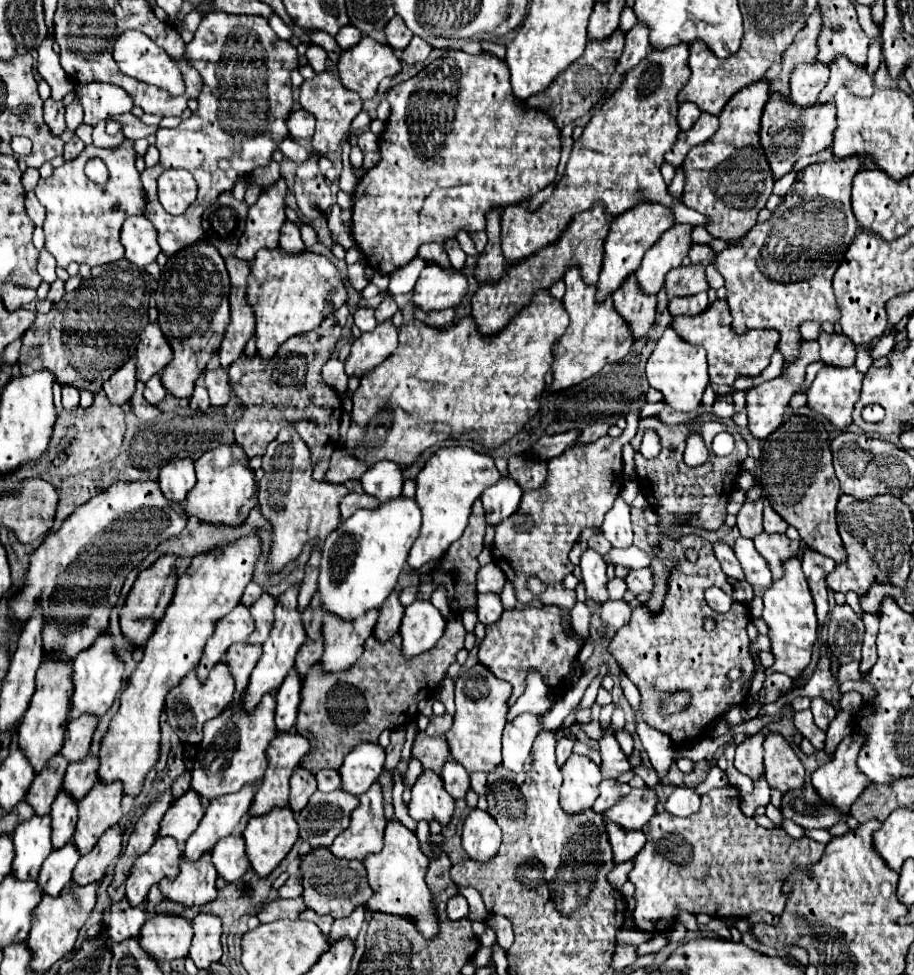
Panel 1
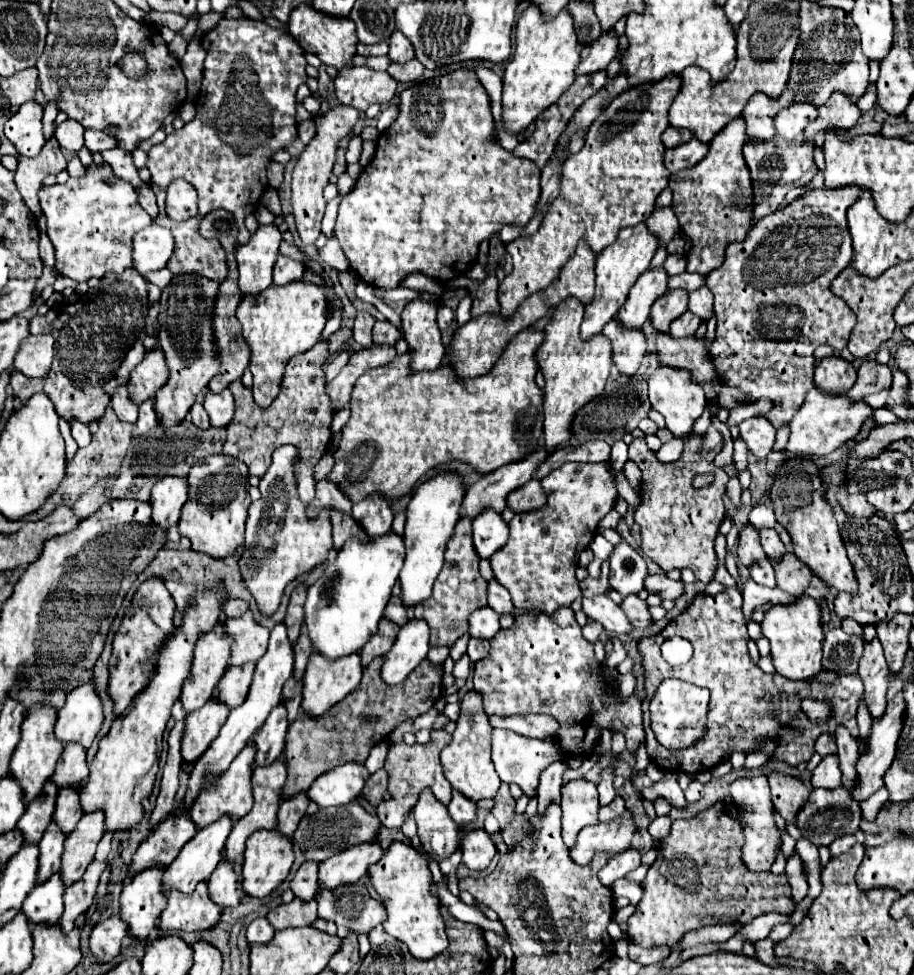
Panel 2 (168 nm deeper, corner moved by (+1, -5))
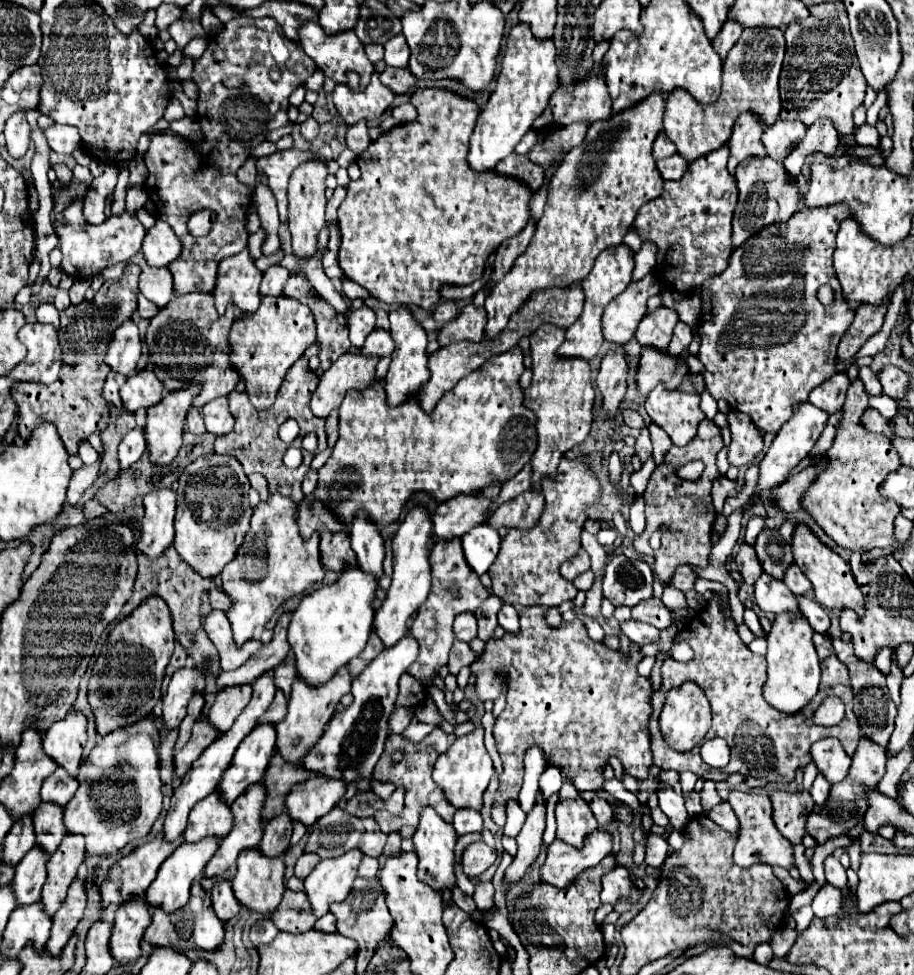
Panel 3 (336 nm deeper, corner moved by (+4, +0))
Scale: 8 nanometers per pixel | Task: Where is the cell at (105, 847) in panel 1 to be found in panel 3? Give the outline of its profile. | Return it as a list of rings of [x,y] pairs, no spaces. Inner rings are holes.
[[[75,879],[67,891],[65,901],[61,903],[59,911],[53,917],[53,929],[51,929],[51,937],[47,941],[47,949],[53,955],[59,955],[59,951],[65,947],[65,943],[69,941],[73,929],[77,927],[77,923],[83,919],[83,911],[87,905],[87,889],[85,889],[87,881],[85,879]]]

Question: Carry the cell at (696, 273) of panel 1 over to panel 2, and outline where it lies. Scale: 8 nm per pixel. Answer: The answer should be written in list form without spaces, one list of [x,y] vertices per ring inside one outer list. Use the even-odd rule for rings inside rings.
[[[674,290],[670,294],[660,296],[654,302],[652,312],[650,312],[650,322],[652,322],[654,330],[668,332],[670,322],[686,312],[686,308],[688,308],[686,302],[688,302],[688,292],[686,290]]]

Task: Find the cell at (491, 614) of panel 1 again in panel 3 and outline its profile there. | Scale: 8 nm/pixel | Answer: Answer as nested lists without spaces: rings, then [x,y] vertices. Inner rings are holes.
[[[465,611],[465,613],[457,615],[457,619],[455,619],[455,637],[459,641],[465,641],[465,643],[469,643],[471,639],[477,637],[477,617],[475,617],[475,613]]]

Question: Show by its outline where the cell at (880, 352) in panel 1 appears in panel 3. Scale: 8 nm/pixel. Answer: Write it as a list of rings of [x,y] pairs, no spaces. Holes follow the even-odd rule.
[[[839,409],[837,413],[833,413],[833,415],[827,419],[827,425],[825,425],[825,429],[817,440],[815,447],[808,453],[808,455],[814,459],[813,465],[818,463],[819,459],[825,455],[826,451],[833,444],[837,427],[839,427],[839,425],[835,425],[835,423],[841,423],[841,417],[843,417],[843,411]]]

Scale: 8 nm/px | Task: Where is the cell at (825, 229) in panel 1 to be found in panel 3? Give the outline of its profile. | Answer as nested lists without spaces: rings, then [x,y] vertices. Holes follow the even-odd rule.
[[[845,203],[829,207],[801,207],[787,221],[771,223],[755,233],[731,253],[723,273],[709,277],[701,285],[701,347],[699,359],[705,365],[705,387],[715,399],[725,399],[731,409],[747,413],[759,429],[775,433],[791,417],[795,403],[807,401],[807,395],[827,377],[831,377],[837,359],[837,345],[855,311],[849,307],[833,269],[835,235],[841,219],[849,215]],[[829,283],[835,291],[835,305],[823,307],[817,301],[819,285]]]

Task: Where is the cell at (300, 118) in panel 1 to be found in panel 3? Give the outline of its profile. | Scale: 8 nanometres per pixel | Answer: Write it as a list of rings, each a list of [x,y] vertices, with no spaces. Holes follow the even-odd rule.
[[[309,117],[309,119],[305,119],[305,121],[301,123],[301,135],[303,135],[307,141],[313,141],[313,139],[317,137],[317,131],[319,131],[319,123],[317,123],[313,117]]]

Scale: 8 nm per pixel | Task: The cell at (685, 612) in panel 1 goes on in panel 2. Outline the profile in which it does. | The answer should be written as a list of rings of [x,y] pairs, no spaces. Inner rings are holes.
[[[732,588],[732,594],[716,594],[716,596],[696,596],[690,608],[678,616],[664,634],[654,638],[644,638],[638,648],[642,654],[642,662],[646,668],[646,698],[642,700],[644,712],[644,730],[646,730],[646,748],[650,760],[666,770],[666,772],[686,772],[698,774],[704,770],[712,770],[714,766],[728,762],[732,752],[750,754],[756,750],[760,740],[774,740],[776,750],[772,754],[774,760],[786,762],[790,766],[798,766],[808,762],[814,754],[814,742],[822,732],[834,734],[838,726],[846,726],[852,738],[858,738],[858,724],[856,724],[856,710],[858,702],[864,694],[864,686],[858,674],[838,674],[834,682],[820,682],[820,680],[806,680],[806,682],[792,682],[778,674],[764,674],[748,656],[748,632],[746,620],[742,614],[742,594],[738,588]],[[664,636],[682,636],[692,642],[694,656],[684,666],[670,666],[662,654],[660,644]],[[666,678],[680,678],[684,682],[704,686],[710,690],[710,712],[708,712],[708,732],[706,736],[692,748],[672,752],[658,744],[652,728],[650,728],[650,712],[648,704],[658,690],[658,684]],[[802,698],[826,700],[834,706],[834,722],[830,720],[826,726],[814,726],[808,716],[800,708]]]

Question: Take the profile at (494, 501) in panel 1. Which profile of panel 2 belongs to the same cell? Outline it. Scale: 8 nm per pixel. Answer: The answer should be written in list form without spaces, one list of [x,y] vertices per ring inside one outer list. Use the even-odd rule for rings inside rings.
[[[484,510],[472,520],[472,542],[480,558],[490,558],[508,542],[508,526],[494,510]]]

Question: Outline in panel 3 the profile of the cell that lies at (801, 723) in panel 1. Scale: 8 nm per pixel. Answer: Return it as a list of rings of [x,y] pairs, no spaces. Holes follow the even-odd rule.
[[[814,762],[809,763],[803,770],[803,788],[806,791],[809,791],[815,777],[818,774],[818,769]]]

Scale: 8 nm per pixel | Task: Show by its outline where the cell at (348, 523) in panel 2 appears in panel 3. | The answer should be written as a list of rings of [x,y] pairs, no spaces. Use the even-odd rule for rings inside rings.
[[[323,531],[321,533],[321,561],[325,567],[333,569],[333,571],[341,571],[343,563],[351,563],[357,561],[355,559],[355,551],[351,549],[351,541],[349,541],[349,533],[337,531]]]

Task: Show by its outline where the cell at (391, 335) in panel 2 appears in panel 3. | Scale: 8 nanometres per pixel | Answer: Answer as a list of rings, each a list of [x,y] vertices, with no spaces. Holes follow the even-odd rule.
[[[375,327],[375,329],[369,333],[365,345],[361,347],[361,353],[363,353],[363,355],[385,357],[385,355],[391,355],[393,349],[395,349],[395,341],[393,341],[391,333],[385,331],[385,329],[381,329],[381,327]]]

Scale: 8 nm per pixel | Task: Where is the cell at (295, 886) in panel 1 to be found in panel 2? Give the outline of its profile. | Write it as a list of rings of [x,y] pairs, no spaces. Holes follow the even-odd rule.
[[[306,860],[296,876],[290,882],[292,892],[296,894],[296,898],[300,900],[312,900],[316,894],[316,882],[318,882],[318,862],[314,860]]]

